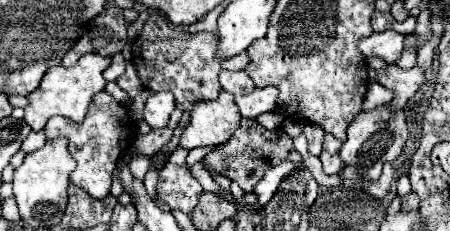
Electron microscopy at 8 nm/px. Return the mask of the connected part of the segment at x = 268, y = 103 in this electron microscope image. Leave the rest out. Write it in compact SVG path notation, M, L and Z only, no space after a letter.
M274 86L256 88L252 94L236 96L236 104L240 108L240 114L246 118L256 118L264 112L276 110L276 100L278 100L278 92Z

